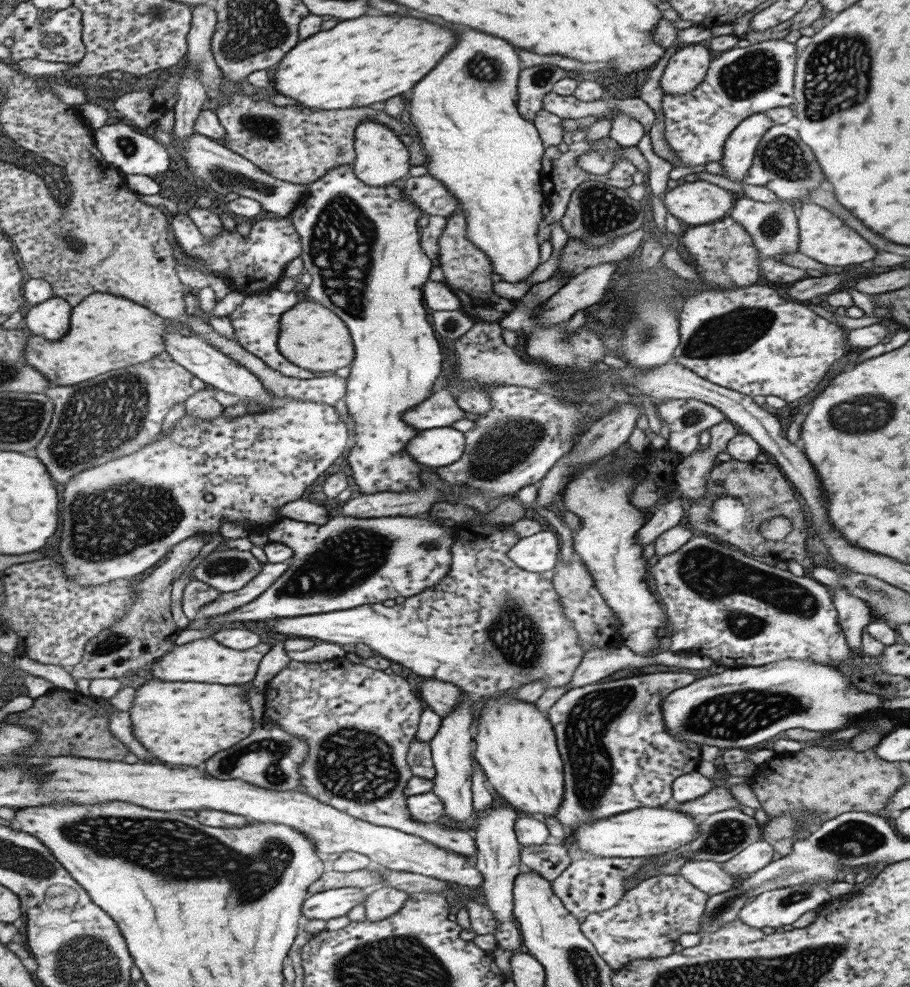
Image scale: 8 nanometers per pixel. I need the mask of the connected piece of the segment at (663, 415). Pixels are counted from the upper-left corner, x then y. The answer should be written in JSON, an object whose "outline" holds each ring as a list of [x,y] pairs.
{"outline":[[[693,399],[659,401],[656,403],[656,412],[661,422],[666,422],[669,428],[666,447],[679,457],[696,452],[699,432],[709,430],[725,420],[714,406]]]}

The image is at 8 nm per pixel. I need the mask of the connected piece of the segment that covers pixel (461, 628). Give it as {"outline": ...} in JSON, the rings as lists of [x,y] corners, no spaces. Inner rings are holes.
{"outline":[[[485,521],[460,524],[456,529],[458,541],[452,546],[452,570],[448,576],[439,585],[406,598],[402,604],[393,607],[381,603],[364,604],[357,609],[281,618],[270,628],[272,632],[291,634],[293,638],[320,638],[338,645],[366,644],[374,654],[388,659],[395,666],[406,666],[423,679],[441,679],[456,684],[475,702],[479,696],[489,698],[493,693],[517,689],[539,679],[546,682],[546,688],[567,687],[569,690],[572,672],[581,662],[583,649],[576,643],[577,635],[571,621],[561,613],[551,581],[539,573],[523,570],[508,558],[508,550],[520,539],[514,530],[510,530],[511,527],[511,524],[493,525]]]}

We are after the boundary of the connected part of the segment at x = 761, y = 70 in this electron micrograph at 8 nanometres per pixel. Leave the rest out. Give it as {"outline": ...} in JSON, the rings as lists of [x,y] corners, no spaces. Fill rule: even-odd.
{"outline":[[[771,39],[751,43],[744,48],[733,47],[723,51],[719,57],[711,59],[701,82],[688,93],[673,95],[667,93],[660,100],[661,116],[664,129],[663,139],[671,147],[674,156],[683,167],[693,167],[707,162],[720,162],[723,156],[723,143],[739,122],[773,108],[788,107],[794,101],[792,80],[796,63],[795,45],[783,39]]]}

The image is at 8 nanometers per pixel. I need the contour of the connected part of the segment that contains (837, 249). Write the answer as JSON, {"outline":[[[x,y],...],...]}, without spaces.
{"outline":[[[803,202],[796,205],[796,209],[799,235],[797,251],[801,254],[805,254],[823,265],[843,268],[849,268],[875,258],[875,250],[859,234],[855,234],[851,228],[847,228],[843,224],[843,220],[839,220],[837,216],[833,216],[825,208],[811,202]]]}

